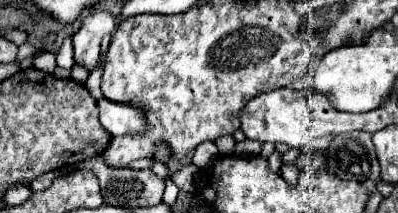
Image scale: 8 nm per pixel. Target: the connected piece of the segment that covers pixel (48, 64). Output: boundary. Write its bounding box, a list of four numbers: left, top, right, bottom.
[33,52,57,74]

